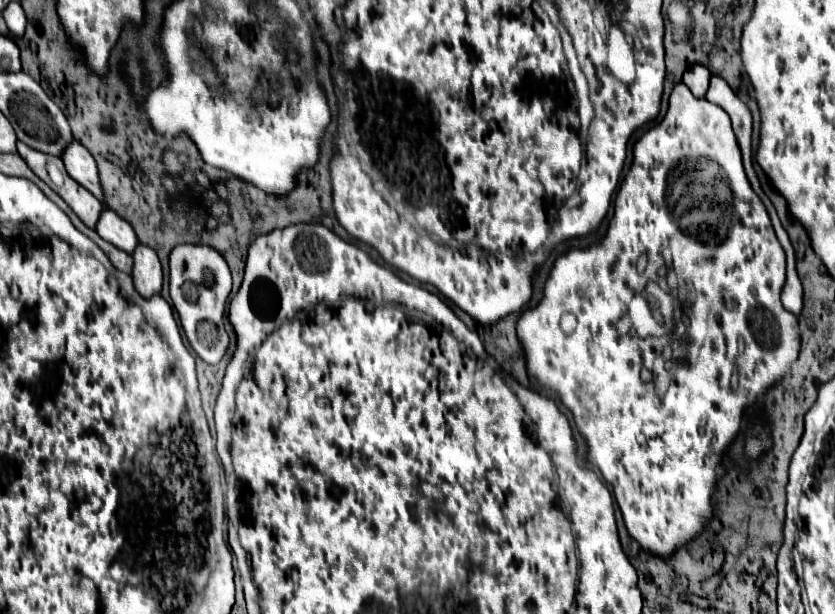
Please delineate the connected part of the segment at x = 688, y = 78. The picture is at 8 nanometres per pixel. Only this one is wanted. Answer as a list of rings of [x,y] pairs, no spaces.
[[[690,66],[684,72],[684,80],[682,82],[690,88],[690,92],[696,98],[704,98],[706,90],[708,90],[708,84],[710,84],[710,72],[704,66]]]

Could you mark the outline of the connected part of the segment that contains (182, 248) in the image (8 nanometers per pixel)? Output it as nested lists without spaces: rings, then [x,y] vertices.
[[[180,244],[170,254],[170,298],[180,316],[192,350],[208,364],[220,362],[228,348],[228,334],[214,322],[224,322],[224,304],[232,290],[232,276],[226,260],[210,246]]]

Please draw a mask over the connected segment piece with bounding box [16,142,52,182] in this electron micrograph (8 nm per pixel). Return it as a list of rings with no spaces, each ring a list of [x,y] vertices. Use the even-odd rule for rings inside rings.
[[[18,142],[16,146],[18,146],[18,154],[24,158],[24,162],[28,164],[28,168],[30,168],[40,180],[44,180],[44,182],[52,182],[52,180],[48,178],[46,170],[44,170],[44,164],[46,164],[48,160],[52,160],[52,156],[48,156],[48,154],[40,154],[38,150],[32,150],[30,146],[24,146],[24,142]]]

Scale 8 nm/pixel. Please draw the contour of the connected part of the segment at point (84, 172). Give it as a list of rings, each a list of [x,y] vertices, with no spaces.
[[[76,140],[68,144],[68,150],[64,150],[64,156],[60,156],[64,162],[66,172],[80,184],[84,186],[90,194],[94,194],[98,200],[102,198],[102,188],[98,180],[98,168],[94,158],[88,154],[84,146],[80,146]]]

